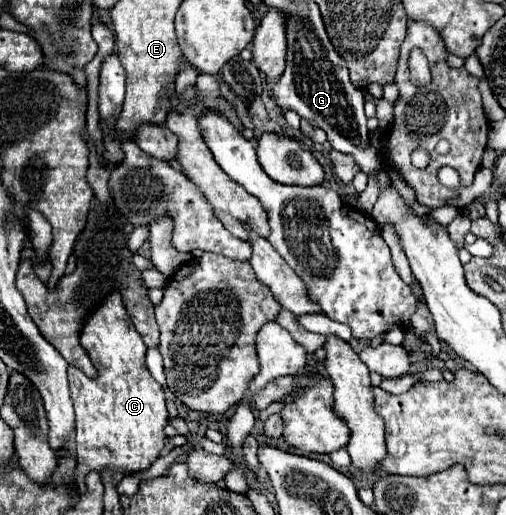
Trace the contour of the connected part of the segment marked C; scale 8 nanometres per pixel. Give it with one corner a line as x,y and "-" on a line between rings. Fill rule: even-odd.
113,292
101,306
87,318
83,332
81,332
81,346
87,350
95,370
99,372
97,378
87,378
81,370
69,368
69,386
71,386
71,396
75,404
75,414
77,414
77,474
75,474
75,484
77,490
83,494
85,490
85,476
87,472
119,472
119,474
133,474
147,470
157,458
159,452
165,446
165,432
163,428
169,424
167,408
165,408
165,396
163,388
153,380
145,366
145,352
147,346
143,344
139,332
131,324
131,318
121,302
121,294

